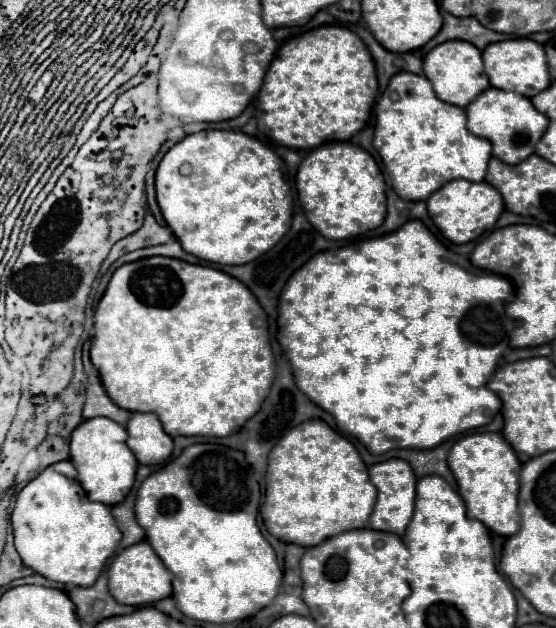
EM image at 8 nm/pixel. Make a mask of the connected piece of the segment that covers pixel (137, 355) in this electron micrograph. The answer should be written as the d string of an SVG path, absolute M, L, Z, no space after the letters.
M151 256L137 262L119 266L111 282L95 308L95 336L91 340L91 362L99 370L103 386L115 404L127 408L129 412L153 412L161 418L161 424L169 436L229 436L237 432L263 404L275 376L275 358L269 344L267 314L259 306L251 290L237 278L201 264L189 264L177 258Z

